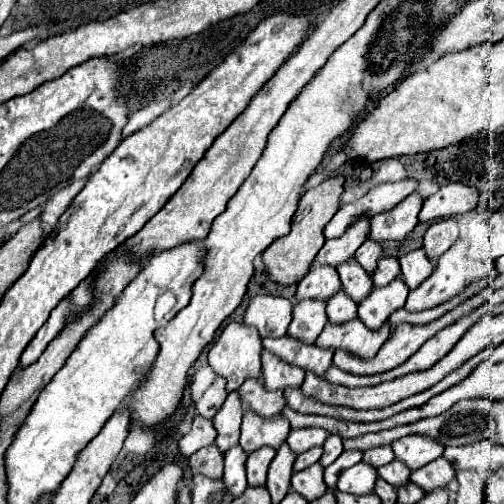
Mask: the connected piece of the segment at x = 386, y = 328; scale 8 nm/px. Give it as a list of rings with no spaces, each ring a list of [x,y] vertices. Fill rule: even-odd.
[[[356,317],[340,325],[326,323],[324,331],[316,339],[316,345],[332,349],[348,349],[358,357],[374,357],[374,353],[378,353],[380,345],[388,337],[390,337],[390,321],[386,321],[380,329],[372,331]]]

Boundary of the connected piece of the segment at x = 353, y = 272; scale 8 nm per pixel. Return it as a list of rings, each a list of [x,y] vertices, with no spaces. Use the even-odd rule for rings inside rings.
[[[352,257],[350,261],[344,261],[338,267],[340,273],[340,281],[342,281],[342,289],[356,301],[360,303],[372,289],[372,281],[370,275],[362,269],[362,265],[358,265],[358,261]]]

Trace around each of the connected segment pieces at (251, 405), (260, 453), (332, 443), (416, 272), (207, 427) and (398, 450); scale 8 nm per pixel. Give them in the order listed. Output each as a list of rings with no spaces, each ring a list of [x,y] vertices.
[[[246,379],[244,385],[240,387],[240,397],[244,401],[244,405],[256,413],[260,413],[262,417],[274,417],[276,413],[280,413],[286,405],[284,399],[284,391],[268,391],[264,387],[264,383],[256,381],[256,379]]]
[[[260,447],[248,455],[246,471],[248,471],[248,485],[264,485],[268,475],[268,465],[274,459],[272,447]]]
[[[328,435],[328,439],[324,441],[324,455],[320,459],[320,463],[324,467],[328,467],[330,463],[334,463],[340,455],[342,455],[342,439],[338,435]]]
[[[424,249],[410,251],[400,257],[400,269],[402,269],[402,279],[410,289],[420,285],[434,269],[434,265],[428,261]]]
[[[196,415],[194,421],[192,421],[190,433],[180,439],[180,453],[190,457],[198,449],[202,449],[206,445],[212,445],[216,435],[218,433],[214,429],[214,423],[210,419],[206,419],[206,417],[202,417],[202,415]]]
[[[418,433],[394,441],[392,449],[394,449],[396,459],[404,461],[412,471],[424,467],[428,461],[440,457],[444,451],[444,447],[438,441],[434,441],[428,435],[418,435]]]

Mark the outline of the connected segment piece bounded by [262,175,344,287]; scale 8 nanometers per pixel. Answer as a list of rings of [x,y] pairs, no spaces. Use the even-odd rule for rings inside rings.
[[[330,177],[326,181],[322,181],[318,187],[310,189],[298,203],[298,209],[292,217],[292,231],[286,237],[280,237],[278,241],[274,241],[264,253],[262,253],[262,261],[266,265],[266,273],[270,277],[270,281],[278,283],[278,285],[294,285],[298,283],[308,271],[310,265],[316,257],[316,253],[322,249],[324,245],[324,235],[322,229],[324,225],[332,219],[332,215],[338,211],[340,203],[340,195],[342,195],[342,185],[344,185],[344,177]]]

